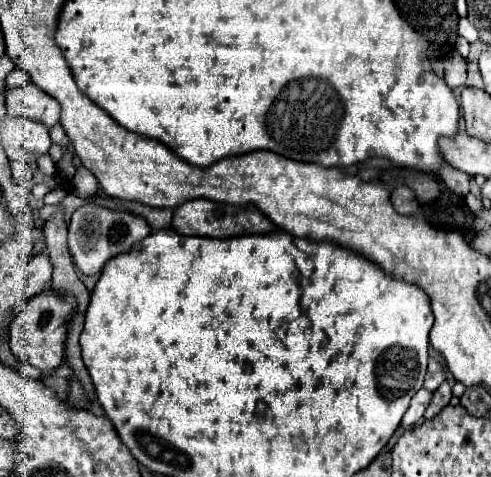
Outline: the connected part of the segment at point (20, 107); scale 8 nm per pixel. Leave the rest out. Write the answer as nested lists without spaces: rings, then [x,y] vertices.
[[[31,81],[23,83],[21,87],[7,89],[5,107],[7,107],[7,115],[25,117],[43,123],[47,129],[59,123],[59,111],[61,111],[59,103],[47,93],[43,93],[39,87],[35,87]]]

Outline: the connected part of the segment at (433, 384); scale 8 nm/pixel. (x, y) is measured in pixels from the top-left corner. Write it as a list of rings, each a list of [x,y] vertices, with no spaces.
[[[429,359],[429,369],[427,369],[427,377],[425,377],[425,387],[427,387],[429,391],[435,391],[443,381],[445,381],[445,371],[443,371],[441,363],[435,361],[435,359]]]

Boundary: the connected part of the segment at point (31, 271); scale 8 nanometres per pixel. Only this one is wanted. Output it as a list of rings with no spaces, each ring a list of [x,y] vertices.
[[[47,251],[35,253],[25,265],[25,299],[51,287],[51,261]]]

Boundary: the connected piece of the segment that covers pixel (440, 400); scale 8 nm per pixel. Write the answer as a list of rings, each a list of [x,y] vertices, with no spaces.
[[[445,381],[445,383],[433,393],[433,399],[431,399],[431,403],[429,403],[427,411],[425,411],[425,419],[433,419],[443,407],[447,407],[451,395],[453,395],[453,393],[451,393],[451,385]]]

